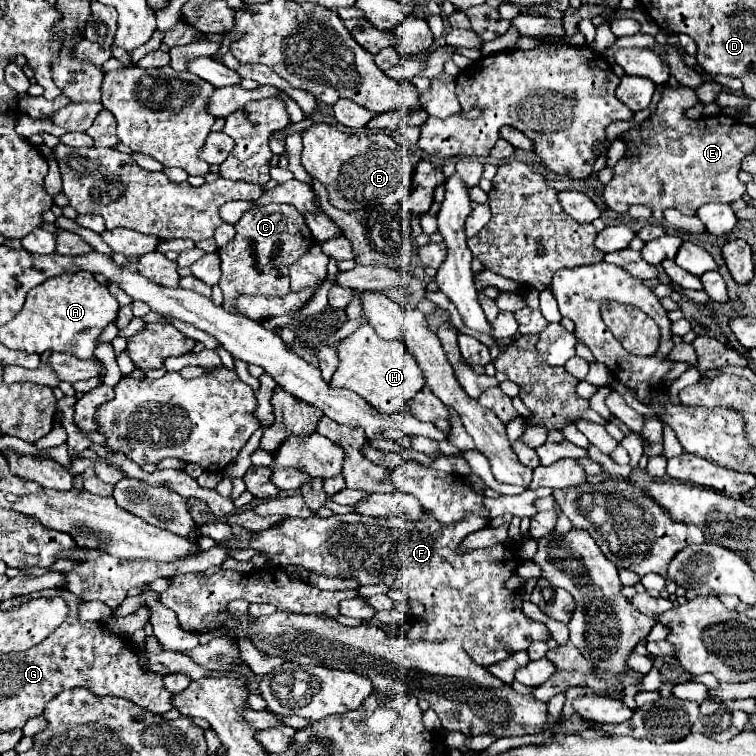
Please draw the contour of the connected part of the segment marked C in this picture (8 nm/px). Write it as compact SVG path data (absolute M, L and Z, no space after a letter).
M269 203L257 205L243 213L243 217L235 223L235 237L227 247L219 247L217 255L221 257L223 277L219 287L225 295L225 305L229 313L233 311L233 299L241 295L269 295L281 297L289 293L289 267L295 263L311 245L315 245L313 235L309 235L309 227L305 227L305 219L293 205Z

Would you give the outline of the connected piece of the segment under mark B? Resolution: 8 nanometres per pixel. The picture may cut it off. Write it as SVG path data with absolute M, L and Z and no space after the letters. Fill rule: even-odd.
M315 123L303 131L301 165L319 179L327 191L329 201L337 209L353 211L373 205L401 203L409 195L415 163L411 155L385 131L377 133L345 133L329 123Z

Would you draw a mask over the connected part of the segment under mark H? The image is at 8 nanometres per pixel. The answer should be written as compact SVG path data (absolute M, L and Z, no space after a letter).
M361 325L355 333L351 333L339 345L337 355L339 367L333 373L331 385L355 391L381 413L401 411L403 403L413 399L413 395L417 395L425 387L425 375L415 359L407 353L405 345L401 341L381 339L369 325Z

